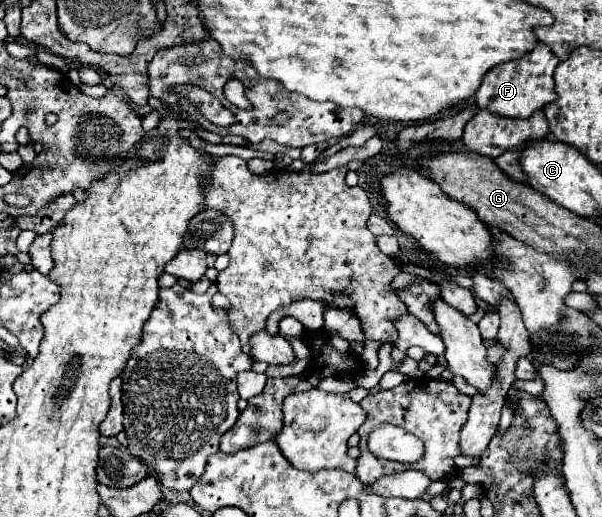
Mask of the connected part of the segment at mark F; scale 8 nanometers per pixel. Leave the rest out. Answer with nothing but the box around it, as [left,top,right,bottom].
[476,42,560,118]

